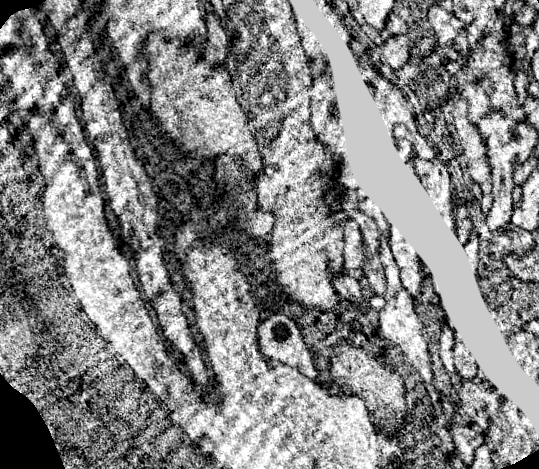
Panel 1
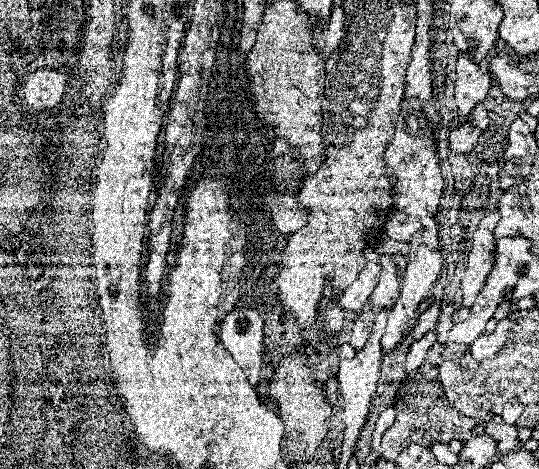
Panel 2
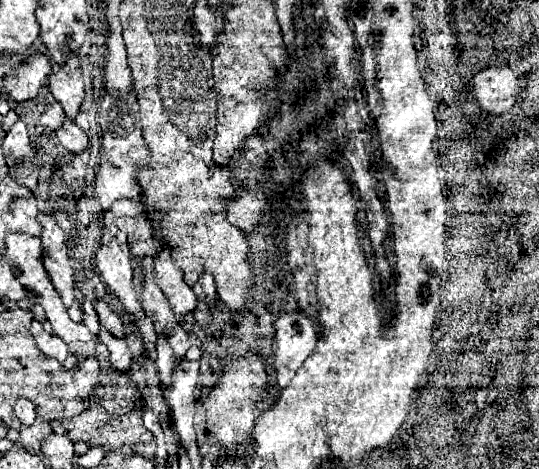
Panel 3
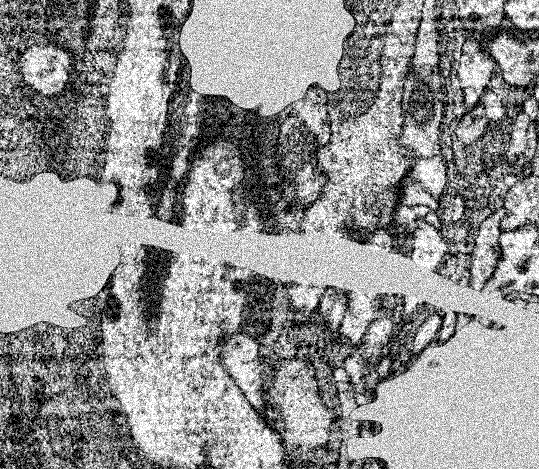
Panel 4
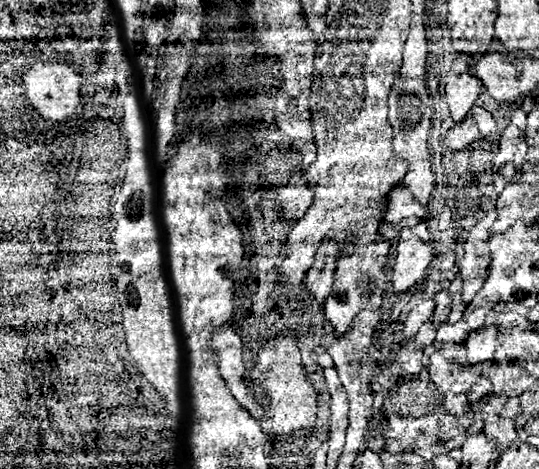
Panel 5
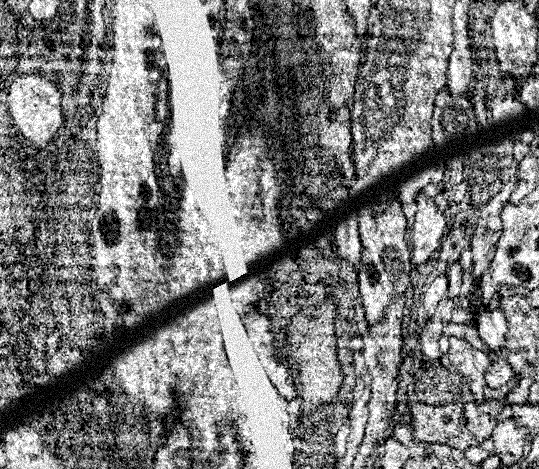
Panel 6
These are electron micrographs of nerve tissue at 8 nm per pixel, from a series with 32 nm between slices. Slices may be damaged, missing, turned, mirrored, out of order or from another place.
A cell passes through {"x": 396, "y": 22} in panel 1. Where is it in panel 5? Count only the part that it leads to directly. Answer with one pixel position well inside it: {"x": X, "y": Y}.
{"x": 484, "y": 120}

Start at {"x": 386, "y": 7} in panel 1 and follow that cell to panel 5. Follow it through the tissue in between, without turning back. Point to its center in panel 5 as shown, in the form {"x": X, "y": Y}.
{"x": 463, "y": 89}

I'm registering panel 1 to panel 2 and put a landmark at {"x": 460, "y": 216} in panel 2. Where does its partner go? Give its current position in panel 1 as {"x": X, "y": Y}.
{"x": 436, "y": 117}

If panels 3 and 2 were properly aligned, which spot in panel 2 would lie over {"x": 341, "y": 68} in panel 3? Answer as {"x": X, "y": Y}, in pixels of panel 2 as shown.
{"x": 197, "y": 68}

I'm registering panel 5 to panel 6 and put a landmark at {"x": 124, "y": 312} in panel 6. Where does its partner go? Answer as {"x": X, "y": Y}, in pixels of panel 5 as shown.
{"x": 138, "y": 282}

